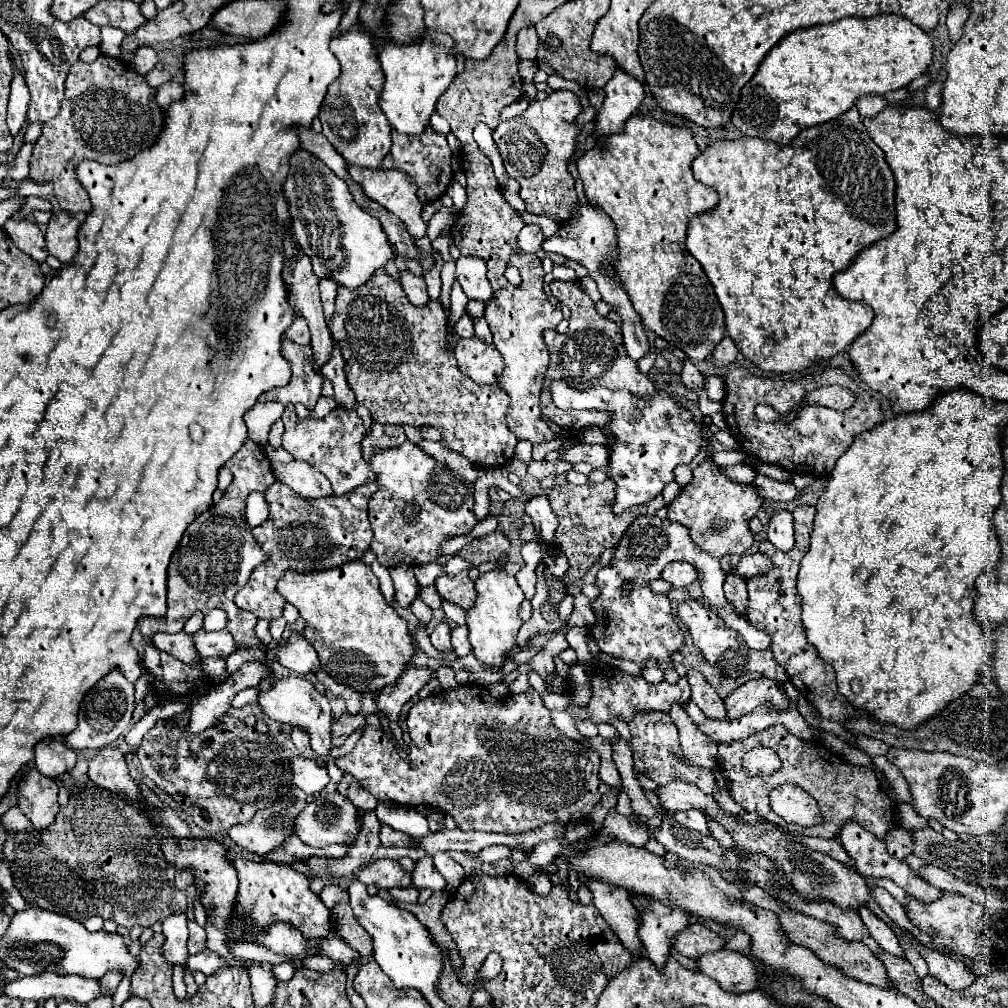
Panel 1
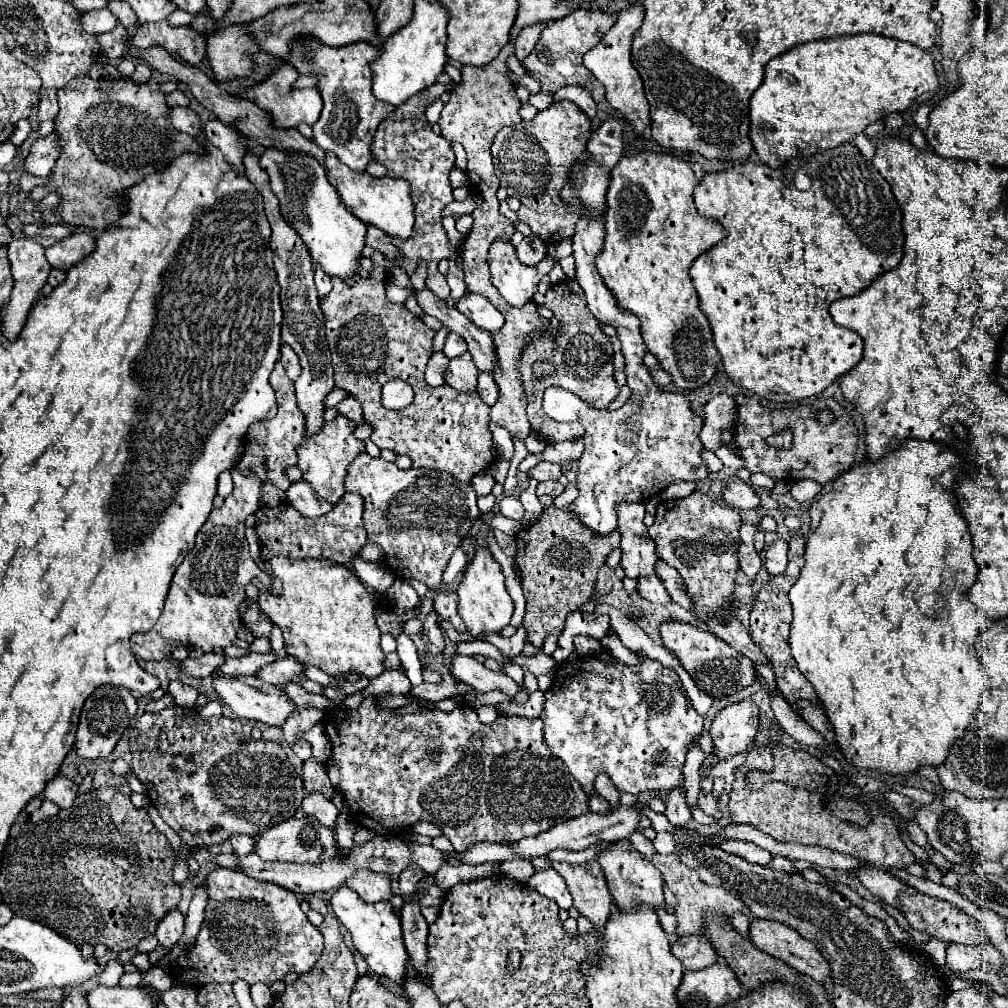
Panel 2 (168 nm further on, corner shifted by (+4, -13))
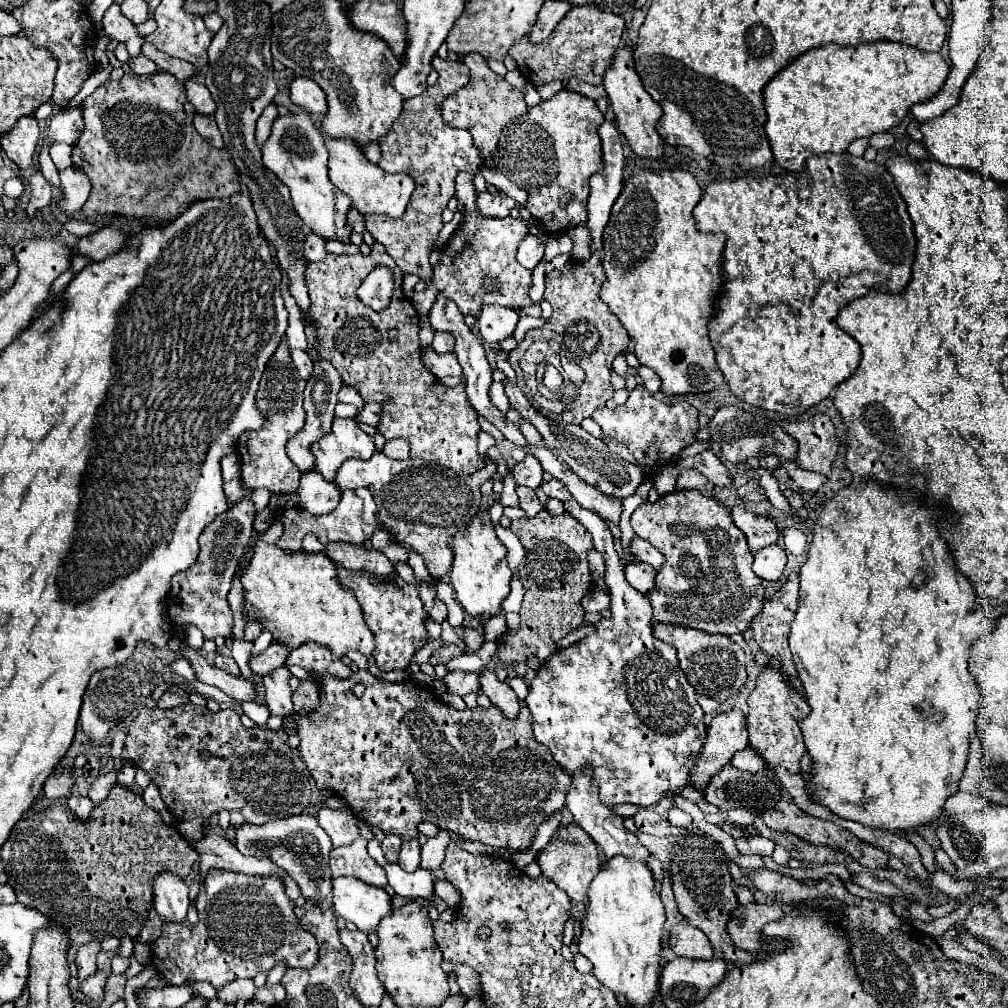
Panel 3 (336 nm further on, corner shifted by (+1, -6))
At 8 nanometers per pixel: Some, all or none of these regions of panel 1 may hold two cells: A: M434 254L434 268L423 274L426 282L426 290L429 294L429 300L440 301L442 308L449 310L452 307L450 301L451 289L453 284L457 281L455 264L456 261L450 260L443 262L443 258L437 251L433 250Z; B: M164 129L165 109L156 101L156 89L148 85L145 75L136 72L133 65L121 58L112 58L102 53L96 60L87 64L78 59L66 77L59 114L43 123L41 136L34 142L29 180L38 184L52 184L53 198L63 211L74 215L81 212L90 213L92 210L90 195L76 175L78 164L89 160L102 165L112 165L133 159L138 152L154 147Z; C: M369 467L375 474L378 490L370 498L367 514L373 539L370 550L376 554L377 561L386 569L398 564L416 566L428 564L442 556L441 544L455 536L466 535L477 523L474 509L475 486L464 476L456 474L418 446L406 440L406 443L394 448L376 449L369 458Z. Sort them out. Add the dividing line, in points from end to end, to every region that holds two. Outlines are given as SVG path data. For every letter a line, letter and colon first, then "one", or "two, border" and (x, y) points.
A: two, border (444, 262), (440, 270), (441, 286), (438, 300)
B: one
C: one

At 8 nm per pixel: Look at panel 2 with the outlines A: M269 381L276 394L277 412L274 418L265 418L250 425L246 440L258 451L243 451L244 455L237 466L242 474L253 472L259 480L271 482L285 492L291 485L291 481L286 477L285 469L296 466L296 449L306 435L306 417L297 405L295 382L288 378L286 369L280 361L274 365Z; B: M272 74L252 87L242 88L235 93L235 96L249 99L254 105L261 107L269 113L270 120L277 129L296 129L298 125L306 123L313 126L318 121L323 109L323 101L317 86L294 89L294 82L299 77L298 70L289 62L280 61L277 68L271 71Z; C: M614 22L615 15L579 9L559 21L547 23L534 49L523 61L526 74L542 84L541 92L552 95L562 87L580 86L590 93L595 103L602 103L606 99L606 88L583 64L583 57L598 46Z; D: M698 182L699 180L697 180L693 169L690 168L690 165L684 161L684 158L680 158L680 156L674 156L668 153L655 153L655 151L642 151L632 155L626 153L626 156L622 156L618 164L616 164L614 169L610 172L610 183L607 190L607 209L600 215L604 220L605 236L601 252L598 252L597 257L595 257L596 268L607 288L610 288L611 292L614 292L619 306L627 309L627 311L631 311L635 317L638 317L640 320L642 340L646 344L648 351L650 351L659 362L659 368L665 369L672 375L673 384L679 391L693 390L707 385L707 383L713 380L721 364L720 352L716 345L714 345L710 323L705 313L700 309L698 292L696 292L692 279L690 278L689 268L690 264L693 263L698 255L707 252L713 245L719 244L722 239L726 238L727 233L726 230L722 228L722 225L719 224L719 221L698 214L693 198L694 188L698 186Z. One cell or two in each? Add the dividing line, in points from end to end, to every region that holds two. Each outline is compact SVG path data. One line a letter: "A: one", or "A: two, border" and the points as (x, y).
A: one
B: one
C: one
D: one

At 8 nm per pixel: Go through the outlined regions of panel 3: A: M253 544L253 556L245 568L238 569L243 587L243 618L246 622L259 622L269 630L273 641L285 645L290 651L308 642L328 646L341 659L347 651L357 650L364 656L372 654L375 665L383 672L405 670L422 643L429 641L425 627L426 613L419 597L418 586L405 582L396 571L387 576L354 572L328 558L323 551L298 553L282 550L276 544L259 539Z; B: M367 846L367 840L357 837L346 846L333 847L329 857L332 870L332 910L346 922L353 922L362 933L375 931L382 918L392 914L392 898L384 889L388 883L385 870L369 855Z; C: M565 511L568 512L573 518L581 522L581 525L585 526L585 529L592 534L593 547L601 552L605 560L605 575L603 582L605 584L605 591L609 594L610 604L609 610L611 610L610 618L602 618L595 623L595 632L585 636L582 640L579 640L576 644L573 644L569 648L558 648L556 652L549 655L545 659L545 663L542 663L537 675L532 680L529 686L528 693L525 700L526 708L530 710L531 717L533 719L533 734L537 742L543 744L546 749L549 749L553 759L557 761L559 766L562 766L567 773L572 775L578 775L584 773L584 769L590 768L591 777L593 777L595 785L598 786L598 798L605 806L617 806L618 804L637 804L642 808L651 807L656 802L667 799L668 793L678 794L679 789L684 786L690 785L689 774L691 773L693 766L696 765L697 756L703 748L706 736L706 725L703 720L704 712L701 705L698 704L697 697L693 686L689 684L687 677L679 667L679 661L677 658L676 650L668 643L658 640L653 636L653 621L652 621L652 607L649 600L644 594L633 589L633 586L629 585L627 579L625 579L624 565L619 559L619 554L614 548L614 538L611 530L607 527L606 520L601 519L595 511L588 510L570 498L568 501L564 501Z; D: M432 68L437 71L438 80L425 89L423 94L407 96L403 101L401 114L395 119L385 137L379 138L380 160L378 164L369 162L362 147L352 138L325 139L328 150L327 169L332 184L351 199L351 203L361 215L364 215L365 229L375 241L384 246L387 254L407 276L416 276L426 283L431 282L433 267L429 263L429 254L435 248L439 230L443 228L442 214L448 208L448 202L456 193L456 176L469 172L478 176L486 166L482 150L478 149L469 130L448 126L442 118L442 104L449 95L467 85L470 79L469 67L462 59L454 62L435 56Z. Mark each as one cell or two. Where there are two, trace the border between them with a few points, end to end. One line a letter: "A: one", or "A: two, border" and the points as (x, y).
A: two, border (334, 562), (338, 583), (352, 593), (364, 614), (365, 623), (373, 636), (372, 653)
B: two, border (332, 877), (357, 877), (372, 885), (383, 888)
C: one
D: two, border (377, 165), (389, 172), (406, 173), (412, 179), (414, 189), (399, 217), (363, 214)

